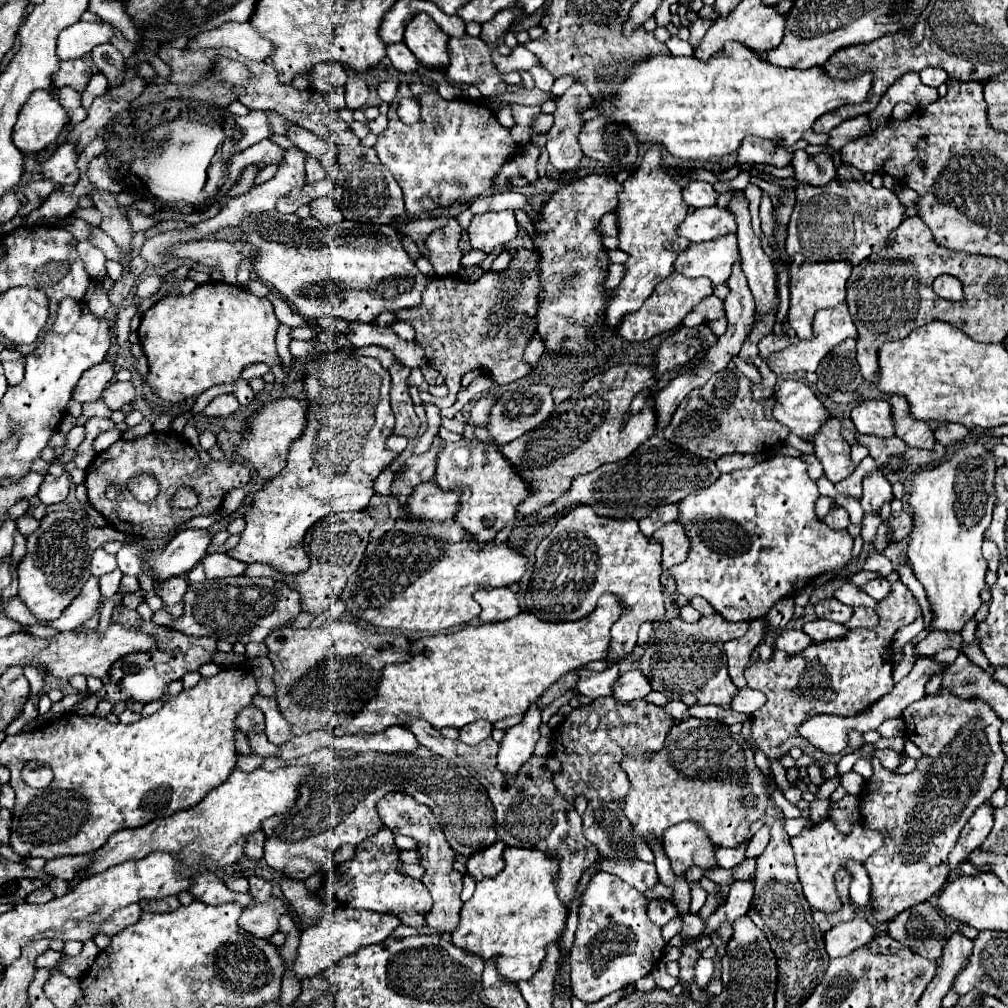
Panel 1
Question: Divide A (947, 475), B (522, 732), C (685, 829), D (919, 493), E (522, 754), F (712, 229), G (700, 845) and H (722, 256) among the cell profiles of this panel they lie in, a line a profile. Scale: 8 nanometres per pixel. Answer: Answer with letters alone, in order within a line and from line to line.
A D
B E
C G
F
H

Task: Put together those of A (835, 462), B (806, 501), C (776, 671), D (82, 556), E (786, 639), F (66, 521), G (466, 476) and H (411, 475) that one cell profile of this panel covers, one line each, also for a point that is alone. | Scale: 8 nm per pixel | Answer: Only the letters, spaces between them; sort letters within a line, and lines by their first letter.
A
B
C
D F
E
G
H

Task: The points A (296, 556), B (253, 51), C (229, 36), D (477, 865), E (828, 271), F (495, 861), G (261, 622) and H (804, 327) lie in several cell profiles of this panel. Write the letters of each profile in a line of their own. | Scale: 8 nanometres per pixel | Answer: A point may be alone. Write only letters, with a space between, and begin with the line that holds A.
A
B C
D F
E H
G

